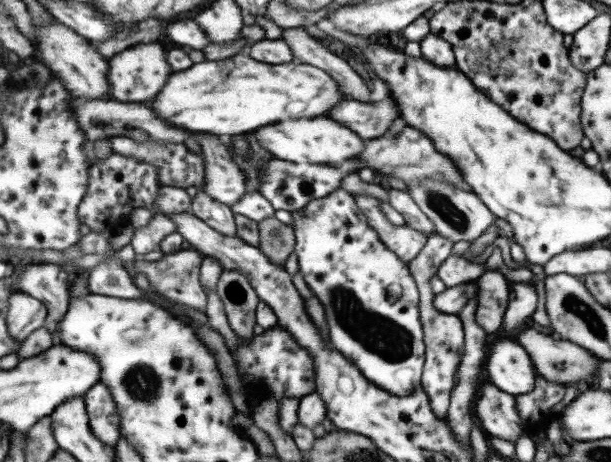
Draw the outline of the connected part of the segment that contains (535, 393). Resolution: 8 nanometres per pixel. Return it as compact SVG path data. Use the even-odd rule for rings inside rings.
M537 373L536 375L531 391L513 395L521 428L528 437L537 434L539 430L546 431L547 422L553 418L550 409L561 401L564 393L563 385L555 381L545 381Z

